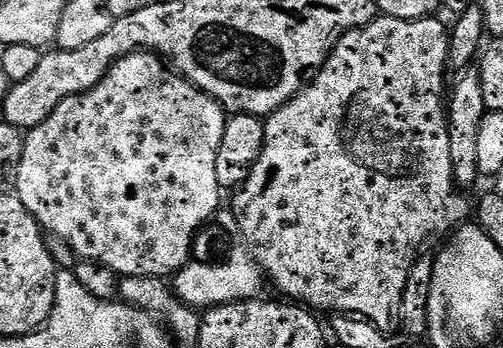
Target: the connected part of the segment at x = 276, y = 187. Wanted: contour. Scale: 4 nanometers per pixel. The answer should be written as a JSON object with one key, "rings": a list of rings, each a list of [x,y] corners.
{"rings":[[[378,16],[360,30],[347,30],[315,78],[295,98],[268,115],[264,122],[264,147],[244,185],[231,195],[233,198],[230,209],[232,215],[236,217],[238,234],[244,237],[243,245],[256,261],[256,265],[263,270],[265,279],[271,285],[273,282],[285,294],[281,294],[285,299],[313,311],[333,310],[331,313],[336,316],[355,316],[385,332],[395,331],[400,322],[400,305],[407,276],[416,258],[420,257],[425,249],[424,241],[439,226],[456,228],[469,221],[474,210],[473,203],[468,203],[460,195],[463,193],[452,179],[446,86],[444,90],[444,73],[449,73],[450,70],[448,65],[450,30],[438,19],[439,17],[433,16],[418,20],[398,20]]]}

